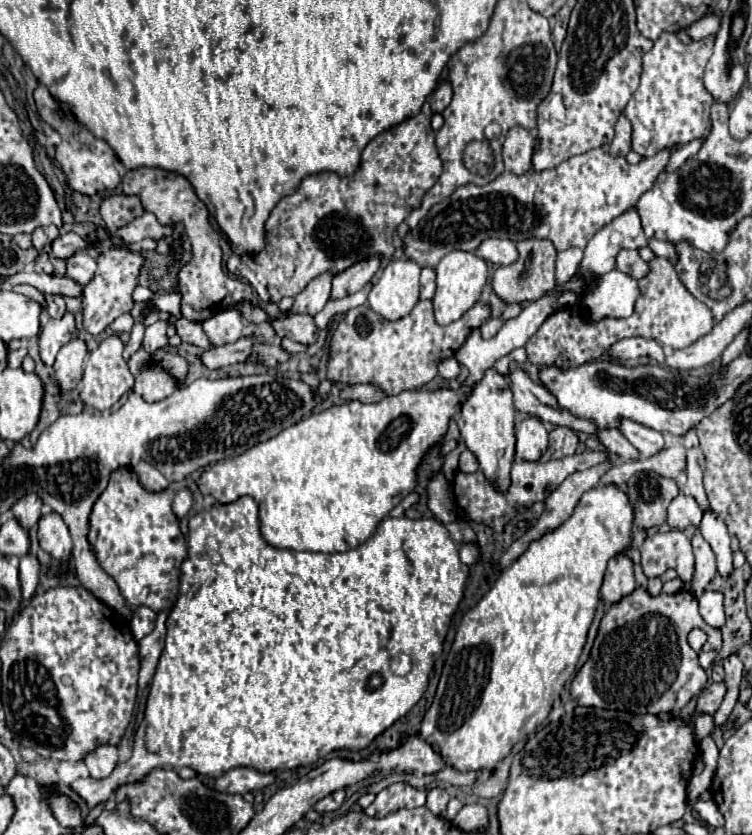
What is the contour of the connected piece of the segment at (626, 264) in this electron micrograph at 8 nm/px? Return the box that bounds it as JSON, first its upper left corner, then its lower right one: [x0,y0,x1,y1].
[617,249,649,279]

